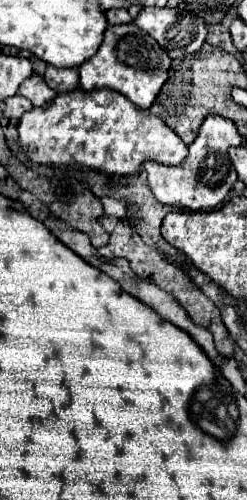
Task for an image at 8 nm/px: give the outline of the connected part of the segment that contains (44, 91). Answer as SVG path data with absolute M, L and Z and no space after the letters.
M33 74L33 76L29 76L29 78L21 84L19 94L25 96L25 98L29 98L29 100L33 102L33 106L45 106L45 104L49 104L49 102L55 98L57 92L47 86L47 82L45 82L43 76Z

